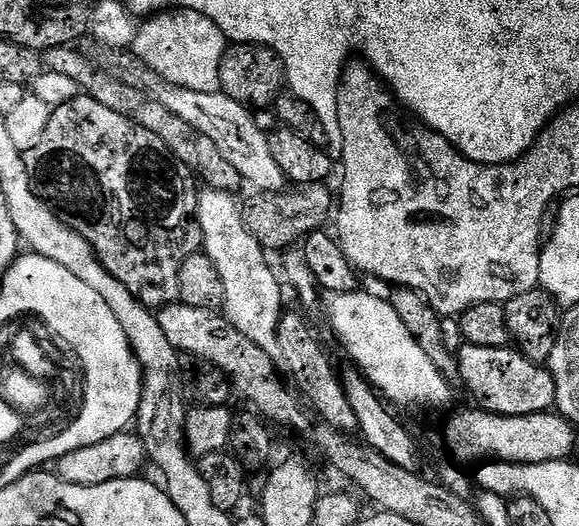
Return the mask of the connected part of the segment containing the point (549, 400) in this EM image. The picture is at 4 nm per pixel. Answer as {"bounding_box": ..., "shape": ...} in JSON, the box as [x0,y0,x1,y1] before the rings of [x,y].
{"bounding_box":[456,345,556,417],"shape":[[[465,345],[460,351],[456,352],[456,357],[459,365],[460,382],[465,382],[466,389],[481,402],[478,404],[493,415],[527,417],[528,415],[543,415],[556,408],[555,377],[550,373],[548,366],[531,361],[512,346],[487,349],[486,347]]]}

